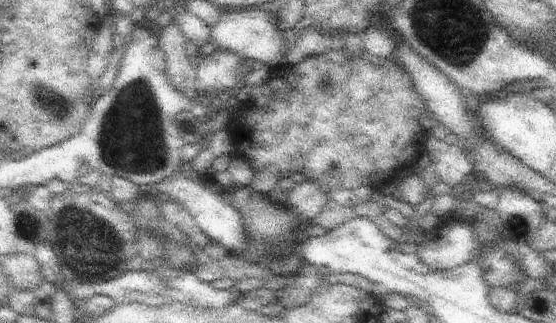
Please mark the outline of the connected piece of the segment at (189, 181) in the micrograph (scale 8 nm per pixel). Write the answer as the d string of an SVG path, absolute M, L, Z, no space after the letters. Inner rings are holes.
M184 166L178 174L161 181L157 185L157 193L163 198L176 202L181 209L185 209L187 213L191 214L195 224L201 228L203 233L207 234L210 240L221 243L229 254L242 258L247 249L247 233L243 227L241 213L227 201L227 197L223 197L219 191L215 191L205 181L203 175L193 175L193 173L188 173L189 170Z

